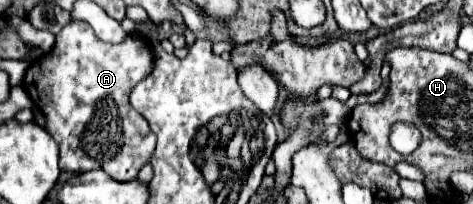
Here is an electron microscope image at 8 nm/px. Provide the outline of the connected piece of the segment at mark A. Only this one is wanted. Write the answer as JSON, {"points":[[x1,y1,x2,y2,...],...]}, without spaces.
{"points":[[70,22,56,34,54,48,28,68,24,88,46,116,44,130,60,146,62,170,80,174,100,168,118,182,136,178,156,148,156,134,130,106,128,96,150,72,152,52,138,34,128,34,120,44,106,44,84,22]]}

